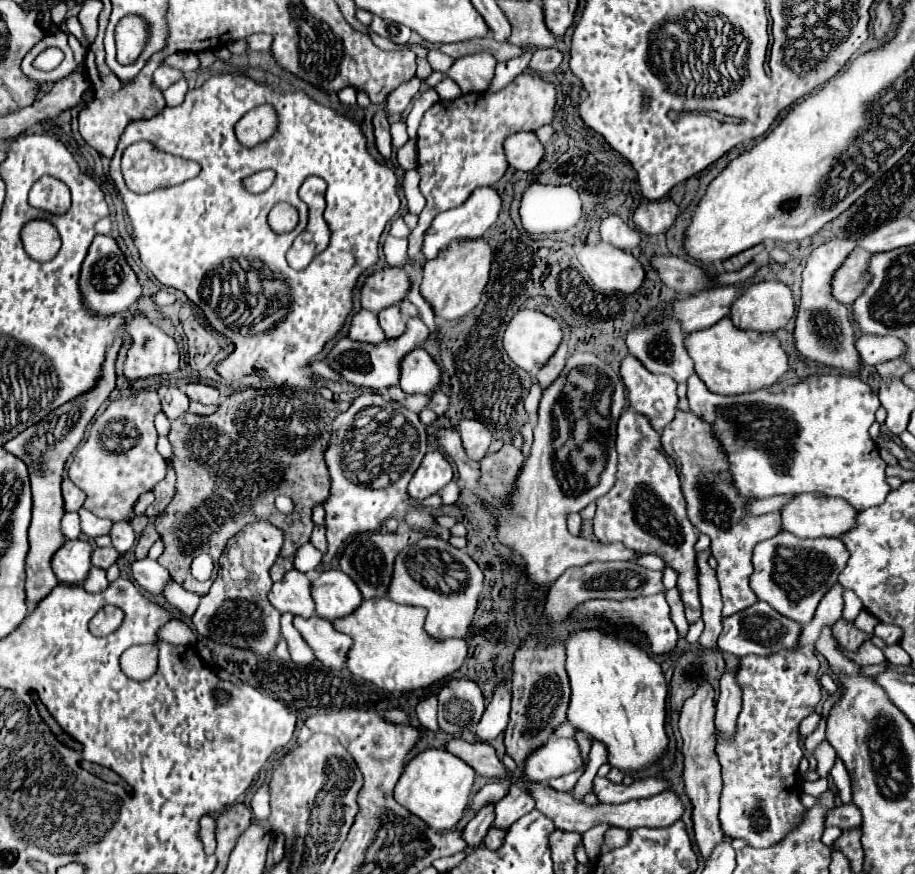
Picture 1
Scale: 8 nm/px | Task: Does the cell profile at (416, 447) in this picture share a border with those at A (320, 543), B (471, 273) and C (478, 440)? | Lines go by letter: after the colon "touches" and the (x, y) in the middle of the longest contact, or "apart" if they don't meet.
A: touches (327, 539)
B: apart
C: apart

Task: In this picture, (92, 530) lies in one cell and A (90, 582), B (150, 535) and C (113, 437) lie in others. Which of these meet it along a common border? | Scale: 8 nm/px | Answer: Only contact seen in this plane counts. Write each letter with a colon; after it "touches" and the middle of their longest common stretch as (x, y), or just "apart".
A: apart
B: apart
C: touches (96, 514)

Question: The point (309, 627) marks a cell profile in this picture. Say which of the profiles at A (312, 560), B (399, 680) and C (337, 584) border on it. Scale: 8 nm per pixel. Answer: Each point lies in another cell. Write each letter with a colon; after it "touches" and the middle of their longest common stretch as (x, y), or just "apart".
A: apart
B: touches (346, 635)
C: touches (323, 618)

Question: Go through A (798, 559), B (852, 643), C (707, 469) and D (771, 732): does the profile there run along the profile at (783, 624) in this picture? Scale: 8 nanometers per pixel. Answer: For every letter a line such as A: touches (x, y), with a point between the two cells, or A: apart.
A: touches (780, 612)
B: apart
C: touches (741, 611)
D: touches (779, 651)

